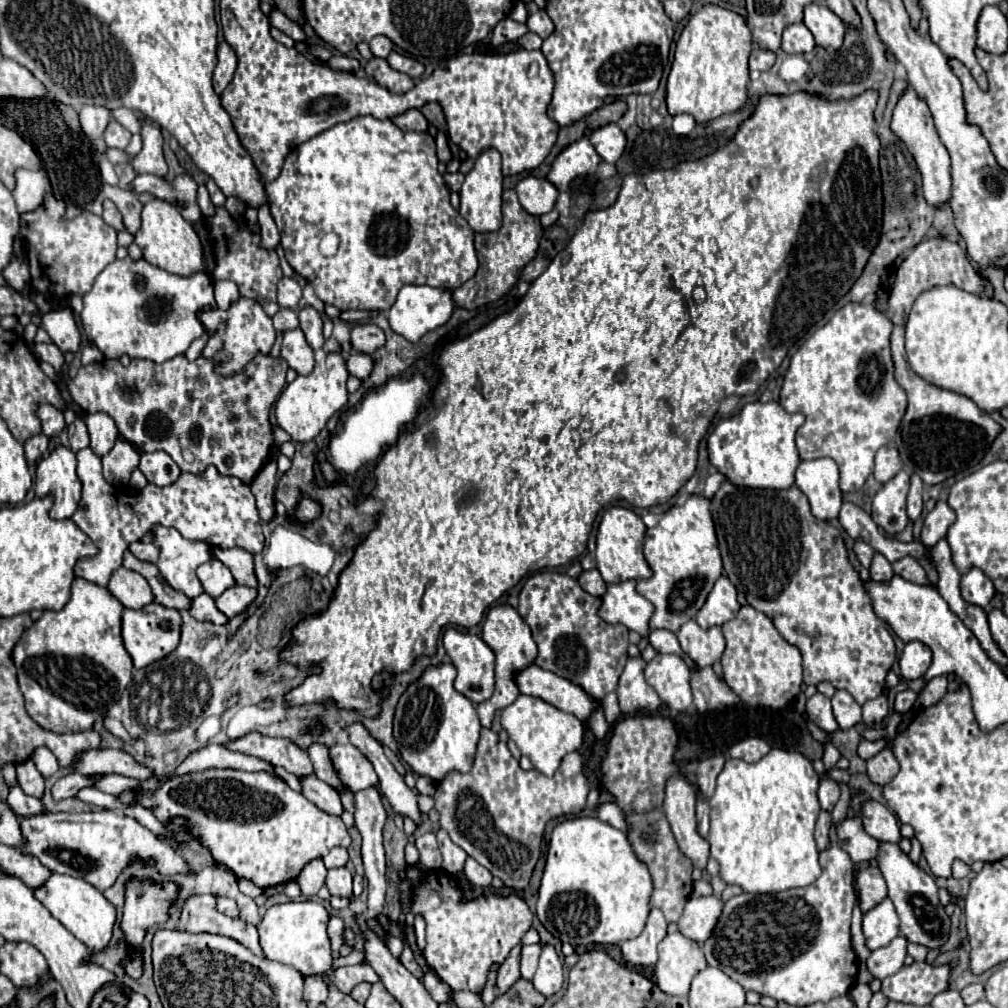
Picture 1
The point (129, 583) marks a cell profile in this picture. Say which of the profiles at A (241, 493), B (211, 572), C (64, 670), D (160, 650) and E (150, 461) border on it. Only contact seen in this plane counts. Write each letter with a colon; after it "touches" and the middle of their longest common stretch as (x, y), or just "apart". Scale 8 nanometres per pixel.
A: touches (111, 573)
B: apart
C: touches (115, 597)
D: touches (139, 607)
E: apart

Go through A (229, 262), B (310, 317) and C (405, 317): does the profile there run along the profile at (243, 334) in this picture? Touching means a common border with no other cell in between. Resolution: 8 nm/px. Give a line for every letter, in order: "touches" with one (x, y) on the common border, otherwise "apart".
A: touches (258, 303)
B: apart
C: apart

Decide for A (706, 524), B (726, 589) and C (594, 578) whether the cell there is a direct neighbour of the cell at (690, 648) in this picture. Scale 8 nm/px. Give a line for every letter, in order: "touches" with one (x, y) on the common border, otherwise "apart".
A: touches (684, 623)
B: touches (705, 629)
C: apart

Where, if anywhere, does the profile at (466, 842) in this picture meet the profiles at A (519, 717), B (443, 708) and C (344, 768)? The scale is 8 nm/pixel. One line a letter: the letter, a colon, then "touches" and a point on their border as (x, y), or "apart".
A: touches (558, 766)
B: touches (472, 764)
C: apart

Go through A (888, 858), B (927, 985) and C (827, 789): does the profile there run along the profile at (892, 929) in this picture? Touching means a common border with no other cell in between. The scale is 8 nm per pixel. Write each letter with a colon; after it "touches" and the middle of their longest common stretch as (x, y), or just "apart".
A: touches (896, 913)
B: apart
C: apart

